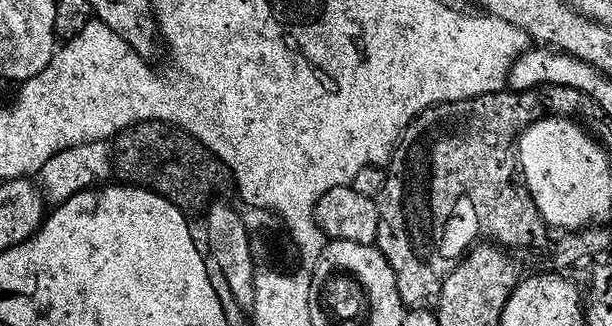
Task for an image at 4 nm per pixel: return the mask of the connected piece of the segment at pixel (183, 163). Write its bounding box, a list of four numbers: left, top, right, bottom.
[112,123,236,215]

